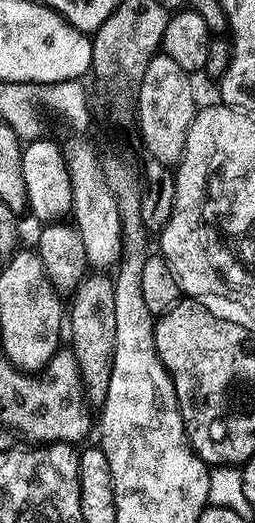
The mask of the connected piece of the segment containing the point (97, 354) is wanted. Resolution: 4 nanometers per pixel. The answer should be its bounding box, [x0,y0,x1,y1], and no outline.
[66,269,114,405]

